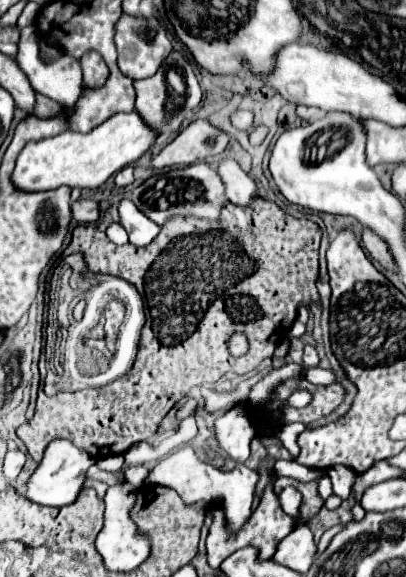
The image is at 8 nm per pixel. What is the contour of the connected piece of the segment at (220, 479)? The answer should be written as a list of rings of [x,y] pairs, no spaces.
[[[184,446],[180,450],[172,452],[170,456],[166,456],[162,462],[158,462],[154,470],[164,474],[164,484],[160,484],[160,486],[174,488],[186,504],[208,502],[212,506],[222,508],[224,518],[226,518],[226,530],[230,534],[238,534],[242,530],[242,526],[250,520],[254,490],[260,480],[260,474],[256,468],[248,468],[244,464],[238,464],[234,470],[222,472],[222,470],[202,462],[196,454],[190,454],[190,446]]]

